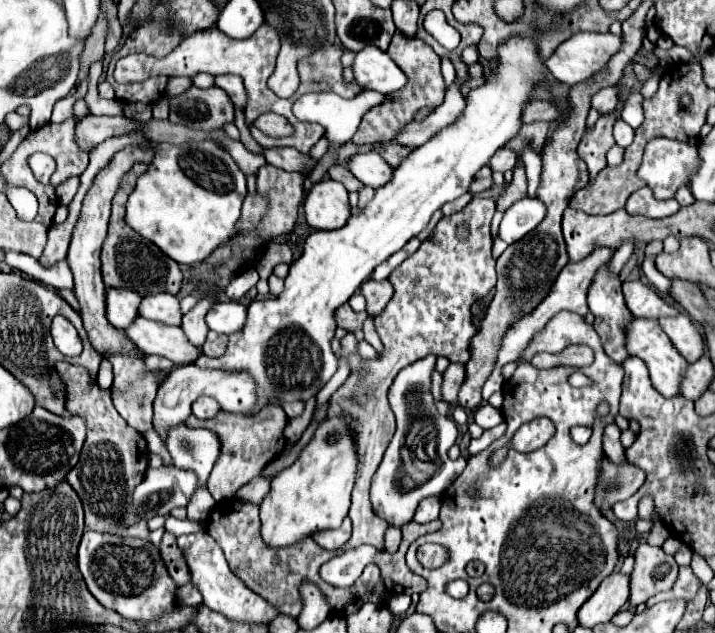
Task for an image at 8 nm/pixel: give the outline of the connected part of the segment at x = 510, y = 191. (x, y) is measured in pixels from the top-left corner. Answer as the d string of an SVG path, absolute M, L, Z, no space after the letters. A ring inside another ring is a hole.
M516 167L512 183L508 183L506 191L496 199L496 209L506 211L512 203L524 197L526 197L526 173L524 173L524 167Z

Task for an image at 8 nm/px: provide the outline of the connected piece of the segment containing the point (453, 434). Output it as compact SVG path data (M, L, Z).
M426 355L424 359L404 367L396 375L388 393L390 407L396 415L396 435L392 437L382 465L374 475L370 499L376 515L394 527L406 525L422 499L442 495L467 465L467 458L463 455L456 461L446 455L446 451L456 443L458 429L452 417L440 415L436 411L430 389L434 365L436 357Z

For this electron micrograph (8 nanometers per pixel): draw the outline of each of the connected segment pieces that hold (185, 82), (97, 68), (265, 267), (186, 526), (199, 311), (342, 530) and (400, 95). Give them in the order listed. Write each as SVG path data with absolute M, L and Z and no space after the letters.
M170 77L168 87L166 87L166 95L176 97L176 95L188 91L188 87L192 87L192 79L188 79L188 77Z
M94 63L90 67L90 77L88 77L88 93L86 93L86 103L90 107L90 113L92 115L124 115L122 113L122 107L120 103L114 99L114 101L108 101L108 99L102 99L98 95L98 79L102 75L102 63Z
M272 245L272 247L266 249L264 257L256 265L256 271L258 271L260 279L268 279L272 275L272 269L278 263L286 263L286 265L292 263L292 251L290 251L288 245Z
M166 515L166 523L164 523L166 531L174 533L176 537L178 535L184 535L184 533L196 533L196 531L204 531L204 523L198 523L198 521L180 521L172 515Z
M206 293L182 319L182 329L184 329L186 337L188 337L188 341L194 343L196 347L202 347L204 341L206 341L208 325L204 321L204 317L210 311L212 305L214 305L214 293Z
M347 516L338 529L318 531L318 533L314 533L314 535L312 535L312 539L314 539L320 547L324 547L324 549L328 549L328 551L336 551L336 549L340 549L340 547L350 539L351 532L352 521Z
M396 31L386 53L408 75L408 85L402 91L396 91L392 95L394 101L384 101L382 105L372 107L362 117L362 123L351 139L351 142L357 145L391 142L404 125L408 125L414 119L414 115L422 107L438 107L444 101L444 89L446 87L444 87L444 79L442 79L442 71L440 71L440 57L436 57L436 53L430 45L426 45L418 37L408 37L400 31Z

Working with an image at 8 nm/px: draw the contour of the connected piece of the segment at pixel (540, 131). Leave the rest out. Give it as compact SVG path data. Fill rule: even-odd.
M536 121L532 125L524 125L524 127L520 127L520 135L516 135L516 139L512 143L504 145L518 155L516 165L524 165L520 159L520 147L524 147L524 143L528 143L528 147L532 147L532 151L536 151L536 153L542 151L546 137L548 137L548 127L550 127L550 123L546 123L546 121Z

